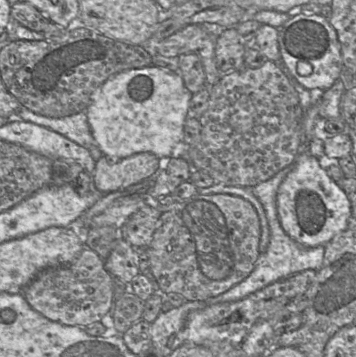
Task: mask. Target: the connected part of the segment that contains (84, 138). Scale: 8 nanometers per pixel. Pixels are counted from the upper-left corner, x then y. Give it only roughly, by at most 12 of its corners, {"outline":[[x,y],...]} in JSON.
{"outline":[[20,106],[24,121],[86,147],[94,144],[86,111],[50,118]]}

